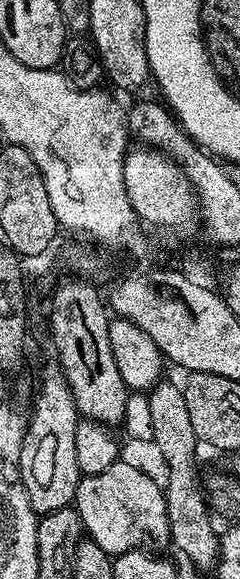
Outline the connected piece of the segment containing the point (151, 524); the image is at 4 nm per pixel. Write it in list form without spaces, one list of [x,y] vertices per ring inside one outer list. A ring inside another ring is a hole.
[[[118,459],[107,471],[99,471],[82,476],[77,488],[75,508],[81,516],[81,524],[88,540],[99,543],[103,551],[110,555],[126,553],[142,547],[157,547],[153,545],[166,544],[169,541],[169,520],[167,519],[167,503],[165,490],[156,485],[137,465],[128,465],[125,459]]]

